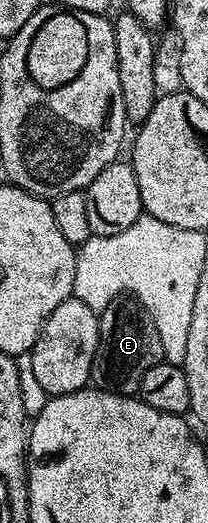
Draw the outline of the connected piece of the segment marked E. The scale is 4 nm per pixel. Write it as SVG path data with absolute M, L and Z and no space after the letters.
M120 296L99 314L99 343L91 369L91 382L108 394L138 395L141 376L164 361L161 336L151 315L134 297Z

